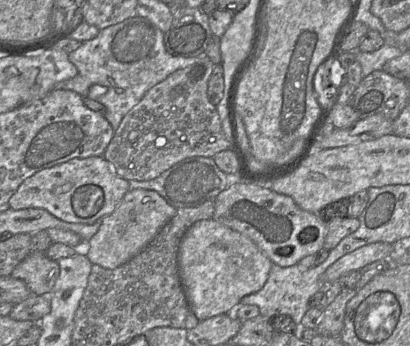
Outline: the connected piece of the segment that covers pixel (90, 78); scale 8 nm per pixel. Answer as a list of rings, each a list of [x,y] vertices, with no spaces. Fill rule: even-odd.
[[[131,17],[118,24],[101,29],[95,38],[82,42],[79,48],[69,53],[68,58],[76,66],[77,75],[57,83],[55,89],[72,90],[83,98],[87,97],[103,104],[105,107],[104,117],[111,124],[114,131],[118,128],[128,111],[141,100],[150,88],[166,79],[174,71],[185,68],[195,62],[195,57],[170,54],[164,45],[164,32],[144,17]],[[94,85],[106,87],[106,92],[102,95],[94,95],[91,92],[91,88]]]

